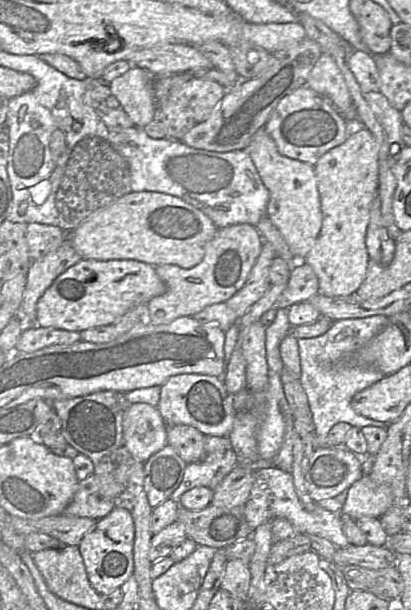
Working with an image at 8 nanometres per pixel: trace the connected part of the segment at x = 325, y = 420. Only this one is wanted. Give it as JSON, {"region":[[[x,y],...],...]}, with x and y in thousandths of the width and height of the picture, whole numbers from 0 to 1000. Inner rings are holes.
{"region":[[[932,516],[835,523],[808,528],[793,546],[776,552],[723,557],[732,605],[727,625],[759,679],[774,734],[791,731],[800,707],[822,693],[852,695],[878,707],[895,698],[942,702],[942,695],[866,679],[854,669],[854,656],[869,644],[934,618],[934,613],[915,605],[873,600],[861,585],[869,575],[944,530],[946,521]]]}

